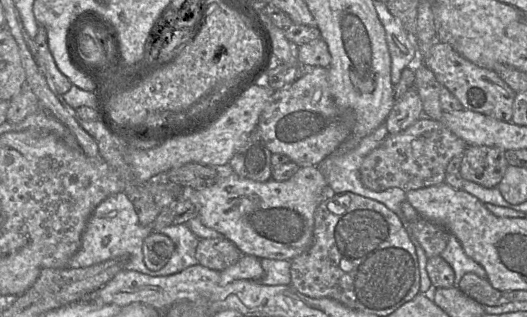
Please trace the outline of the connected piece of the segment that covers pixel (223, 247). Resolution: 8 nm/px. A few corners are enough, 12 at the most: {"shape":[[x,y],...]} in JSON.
{"shape":[[201,238],[198,263],[219,272],[242,255],[226,238]]}

